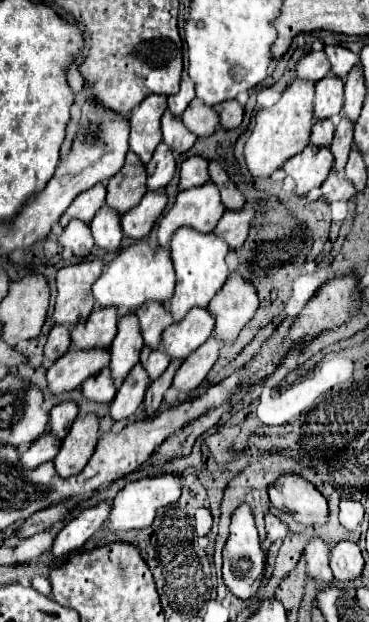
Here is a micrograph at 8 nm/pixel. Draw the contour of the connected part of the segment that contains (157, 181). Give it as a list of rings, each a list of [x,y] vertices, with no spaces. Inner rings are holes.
[[[165,144],[155,148],[151,162],[147,164],[147,190],[157,192],[165,188],[175,174],[175,158]]]

